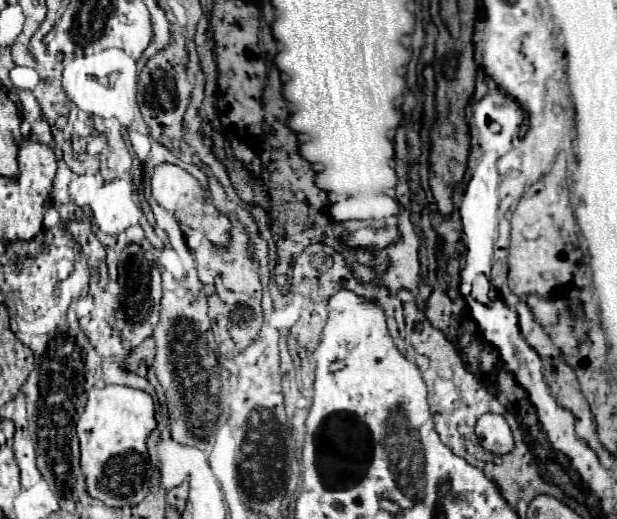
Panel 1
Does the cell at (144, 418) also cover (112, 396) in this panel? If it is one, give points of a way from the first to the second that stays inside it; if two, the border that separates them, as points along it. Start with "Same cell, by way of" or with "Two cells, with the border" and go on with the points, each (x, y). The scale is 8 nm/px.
Same cell, by way of (132, 408)

